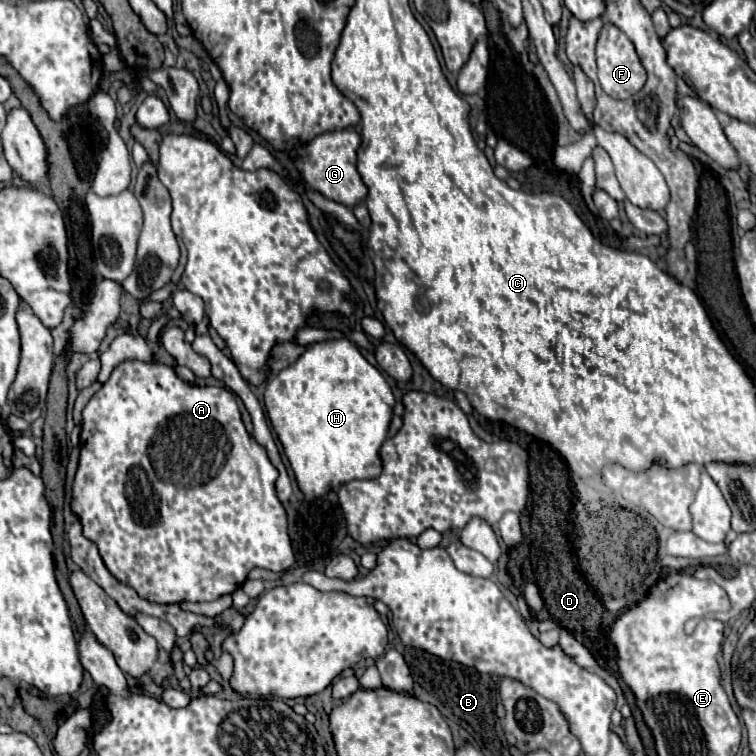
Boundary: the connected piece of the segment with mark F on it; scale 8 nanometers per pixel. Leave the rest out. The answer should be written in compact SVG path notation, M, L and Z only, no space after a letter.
M604 26L604 30L600 32L598 44L596 44L596 58L598 58L598 80L600 80L602 90L608 96L616 100L628 100L630 96L634 96L636 92L644 88L648 74L636 54L632 40L616 26Z

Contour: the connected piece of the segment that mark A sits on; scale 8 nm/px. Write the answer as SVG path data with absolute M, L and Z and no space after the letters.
M128 360L112 372L110 380L92 396L92 400L84 408L84 424L80 434L80 466L74 480L72 510L82 522L84 536L98 546L100 556L112 576L118 578L122 584L132 586L140 594L140 598L158 604L180 604L184 600L210 602L238 590L252 568L284 572L294 564L294 552L288 538L286 510L276 496L276 480L278 470L268 460L266 448L260 446L254 436L248 434L248 430L244 428L236 396L230 390L220 386L188 384L176 374L172 366L166 364Z

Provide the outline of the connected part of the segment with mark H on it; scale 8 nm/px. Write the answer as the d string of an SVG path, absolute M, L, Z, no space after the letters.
M348 338L324 340L308 346L302 356L288 368L280 370L274 380L266 384L264 406L272 422L278 440L282 442L284 454L296 474L298 486L304 496L318 498L330 488L338 488L344 482L374 478L380 474L378 450L386 440L386 432L392 418L394 394L386 378L360 354L360 350Z

